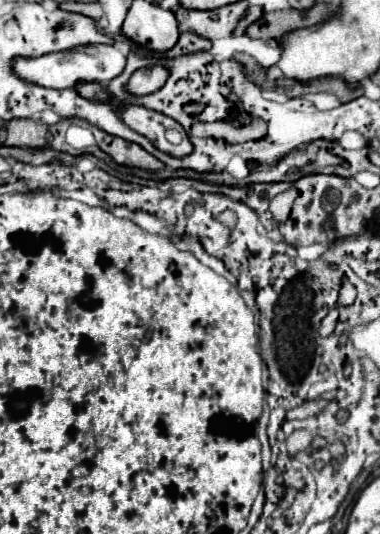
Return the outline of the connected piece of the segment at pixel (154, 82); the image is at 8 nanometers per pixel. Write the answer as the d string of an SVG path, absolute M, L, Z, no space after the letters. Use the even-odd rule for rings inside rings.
M163 65L143 67L131 75L127 91L131 91L133 95L149 95L153 91L159 91L163 87L163 81L167 81L167 67Z

